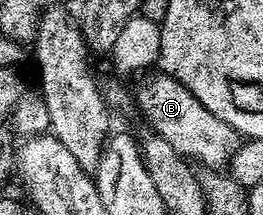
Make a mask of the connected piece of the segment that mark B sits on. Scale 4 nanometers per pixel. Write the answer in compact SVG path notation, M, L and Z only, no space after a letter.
M164 74L149 76L141 84L141 89L136 89L135 104L141 107L141 116L146 120L152 131L158 132L179 155L184 156L190 162L198 160L201 166L209 170L221 170L228 165L229 160L235 154L235 150L243 143L241 133L236 132L223 118L215 118L187 86L183 86L175 78Z

